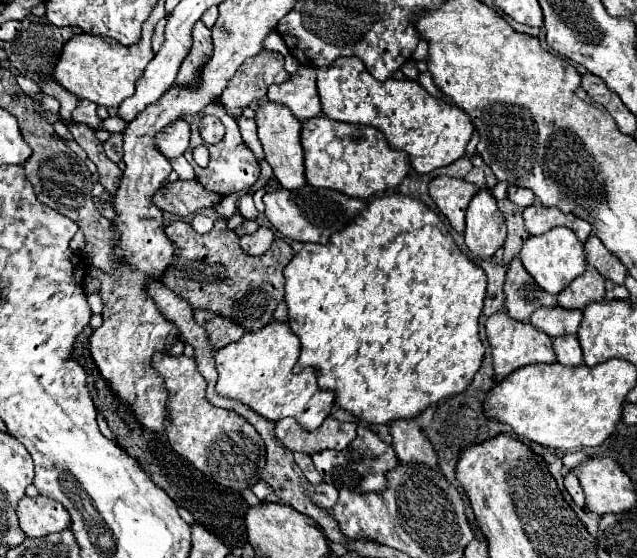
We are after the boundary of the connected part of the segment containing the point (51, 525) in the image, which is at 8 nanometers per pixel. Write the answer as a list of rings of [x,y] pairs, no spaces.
[[[23,496],[17,504],[17,518],[21,530],[29,538],[41,538],[51,532],[65,530],[71,524],[67,510],[59,502],[45,496]]]

